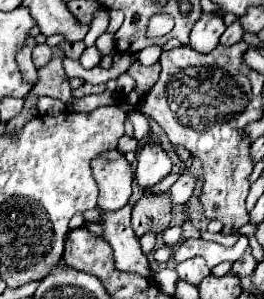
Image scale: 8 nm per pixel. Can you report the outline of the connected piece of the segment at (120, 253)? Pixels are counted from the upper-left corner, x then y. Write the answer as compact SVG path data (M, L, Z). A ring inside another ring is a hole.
M126 204L124 208L116 212L104 212L102 214L102 226L104 226L104 240L112 246L114 250L114 260L116 268L122 272L130 274L140 274L142 278L152 280L154 272L150 268L150 260L144 256L140 242L130 226L130 212L132 206Z

